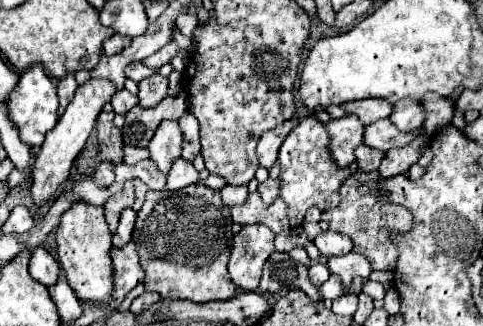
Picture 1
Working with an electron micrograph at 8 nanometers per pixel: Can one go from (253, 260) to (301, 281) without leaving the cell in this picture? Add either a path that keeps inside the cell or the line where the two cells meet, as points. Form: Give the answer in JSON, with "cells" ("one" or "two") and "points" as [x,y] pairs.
{"cells":"two","points":[[258,291],[264,264],[267,262],[267,259],[269,259],[269,257],[276,251]]}

